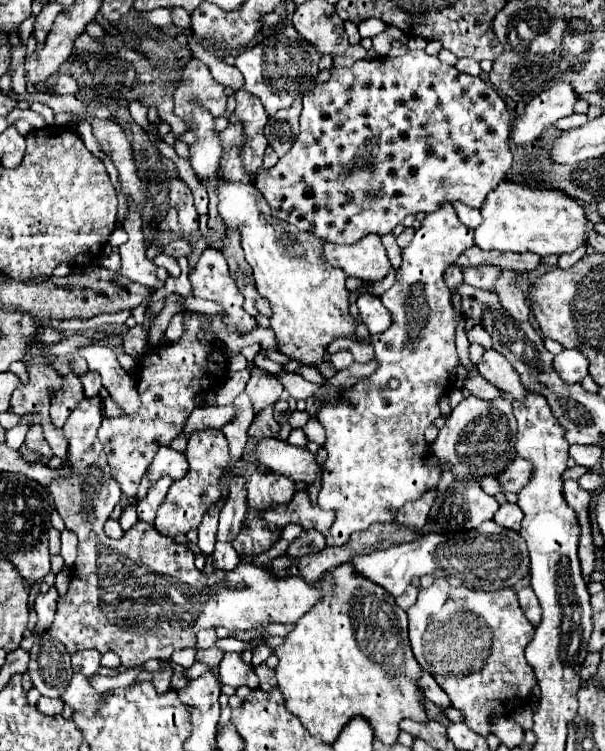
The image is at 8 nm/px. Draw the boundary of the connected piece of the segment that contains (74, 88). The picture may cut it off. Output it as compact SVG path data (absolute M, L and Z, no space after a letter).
M60 74L56 78L56 82L54 82L52 92L54 94L76 94L78 92L78 84L70 74Z

